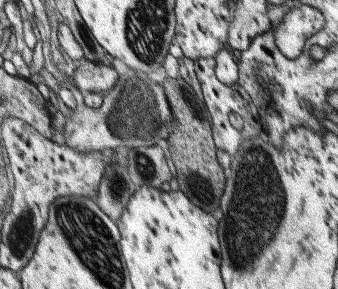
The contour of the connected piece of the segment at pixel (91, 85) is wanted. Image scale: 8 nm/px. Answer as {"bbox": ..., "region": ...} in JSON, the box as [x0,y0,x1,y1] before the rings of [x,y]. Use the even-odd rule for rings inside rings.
{"bbox":[74,58,120,93],"region":[[[82,58],[82,65],[78,66],[74,73],[74,84],[83,93],[107,93],[115,88],[120,73],[110,63],[90,61]]]}

